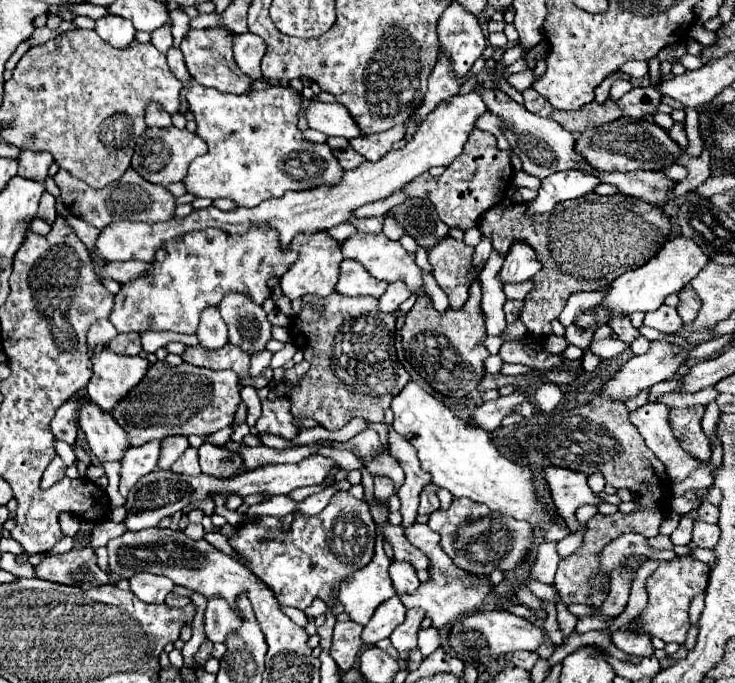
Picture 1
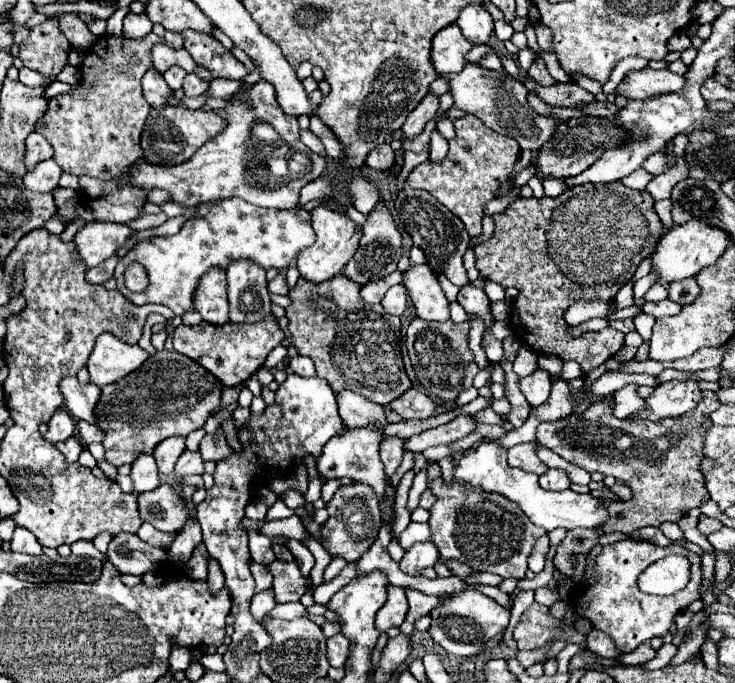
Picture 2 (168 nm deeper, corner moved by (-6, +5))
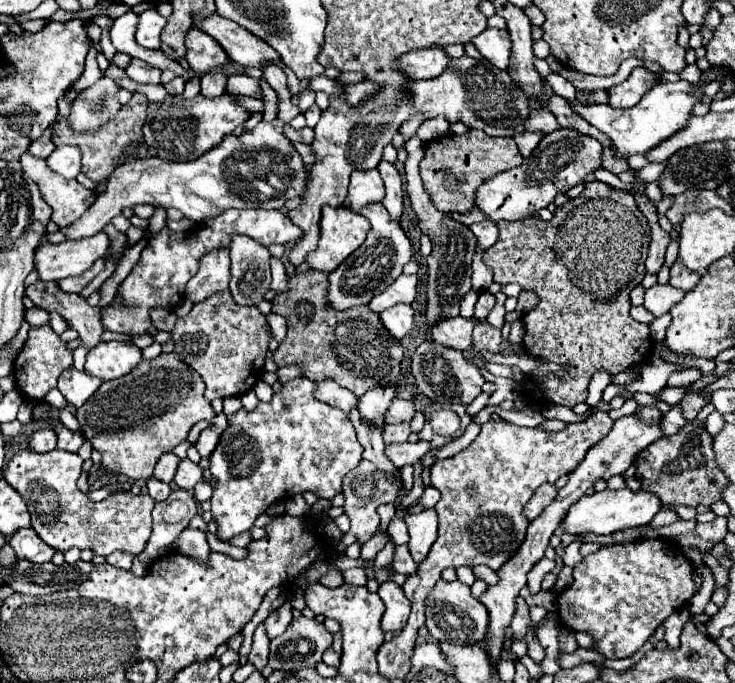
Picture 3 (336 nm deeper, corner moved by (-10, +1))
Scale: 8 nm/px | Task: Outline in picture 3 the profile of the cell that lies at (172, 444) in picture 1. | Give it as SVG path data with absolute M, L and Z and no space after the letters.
M170 451L170 453L164 453L158 463L156 463L156 469L154 469L154 477L164 481L164 483L172 483L174 479L174 473L176 473L176 467L178 467L180 459Z

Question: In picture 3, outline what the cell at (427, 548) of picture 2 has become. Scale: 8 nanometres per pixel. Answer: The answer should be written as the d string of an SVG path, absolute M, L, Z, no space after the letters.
M424 509L424 511L414 513L414 515L408 513L404 517L404 521L406 521L406 527L408 527L408 535L410 535L408 547L410 547L412 559L416 563L420 563L420 561L426 559L432 543L436 541L436 531L438 531L436 511Z

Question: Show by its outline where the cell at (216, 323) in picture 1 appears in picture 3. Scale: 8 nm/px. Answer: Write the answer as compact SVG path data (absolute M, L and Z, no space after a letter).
M218 249L218 253L208 253L202 257L198 273L188 281L186 297L192 303L202 303L214 293L226 291L230 283L230 259L228 249Z

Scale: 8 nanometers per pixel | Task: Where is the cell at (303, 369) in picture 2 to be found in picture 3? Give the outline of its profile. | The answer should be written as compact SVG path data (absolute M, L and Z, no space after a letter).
M286 365L286 367L278 369L278 381L282 381L282 383L288 383L296 377L302 377L302 367L300 365Z

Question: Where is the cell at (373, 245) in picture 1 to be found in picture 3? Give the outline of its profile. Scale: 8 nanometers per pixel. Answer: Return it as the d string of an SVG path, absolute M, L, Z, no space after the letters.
M446 317L446 321L436 321L430 325L428 335L452 349L466 351L472 347L472 329L476 319L464 319L464 317Z

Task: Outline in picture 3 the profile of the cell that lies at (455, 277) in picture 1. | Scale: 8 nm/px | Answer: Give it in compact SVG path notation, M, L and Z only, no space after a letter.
M482 291L480 297L478 297L478 303L474 307L474 317L476 319L486 319L488 313L492 311L492 307L494 307L494 295L488 293L488 291Z

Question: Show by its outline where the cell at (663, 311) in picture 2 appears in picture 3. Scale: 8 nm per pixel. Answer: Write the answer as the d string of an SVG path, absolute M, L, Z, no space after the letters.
M654 285L652 289L646 291L644 295L644 307L654 315L654 317L660 317L660 315L666 315L670 313L670 309L680 303L684 297L682 291L670 287L670 285Z

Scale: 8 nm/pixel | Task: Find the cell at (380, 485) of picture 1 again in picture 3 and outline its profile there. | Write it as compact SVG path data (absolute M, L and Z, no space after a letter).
M408 423L406 425L388 425L384 429L384 443L386 445L390 445L390 443L402 443L402 441L408 441L408 435L410 435Z

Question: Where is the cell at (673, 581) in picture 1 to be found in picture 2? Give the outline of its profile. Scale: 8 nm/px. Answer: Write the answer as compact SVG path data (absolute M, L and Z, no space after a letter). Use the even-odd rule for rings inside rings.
M618 541L612 545L604 545L602 551L594 559L594 573L596 573L596 583L592 587L578 589L574 593L574 601L578 605L586 603L584 617L592 623L594 629L606 633L612 637L616 649L620 653L630 653L634 651L640 643L650 641L652 637L664 637L670 631L670 625L674 623L674 617L684 611L694 599L700 599L700 581L702 581L702 571L700 571L700 557L680 545L668 545L668 547L658 547L650 541ZM666 555L684 555L690 561L690 583L670 595L670 597L658 597L658 595L648 595L638 589L638 575L652 565L654 561L666 557Z

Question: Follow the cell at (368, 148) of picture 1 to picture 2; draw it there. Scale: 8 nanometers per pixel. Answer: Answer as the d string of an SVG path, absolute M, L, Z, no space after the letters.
M388 143L372 149L366 157L366 165L374 171L382 171L382 169L386 169L386 165L392 165L392 163L394 163L394 151L390 149Z

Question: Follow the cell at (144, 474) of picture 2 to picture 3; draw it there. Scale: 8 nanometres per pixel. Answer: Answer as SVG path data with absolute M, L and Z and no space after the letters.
M150 477L146 481L146 487L148 487L148 493L150 497L154 497L154 501L164 501L168 495L170 495L170 485L164 483L164 481L158 481L156 477Z

